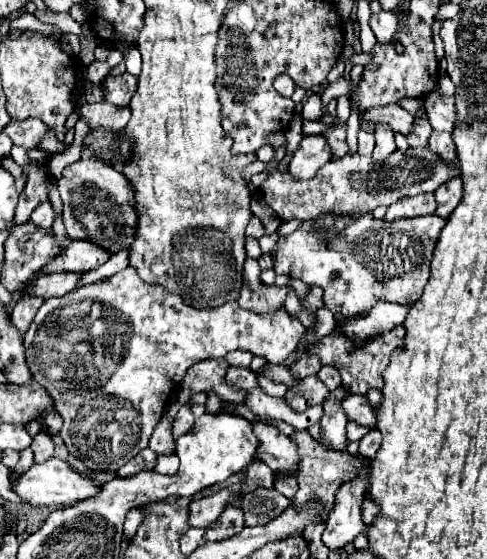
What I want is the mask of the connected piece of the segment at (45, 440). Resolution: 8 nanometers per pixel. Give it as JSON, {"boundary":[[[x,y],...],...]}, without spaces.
{"boundary":[[[40,430],[40,432],[34,436],[34,440],[32,440],[32,446],[30,446],[30,448],[34,450],[34,460],[36,460],[36,462],[48,460],[48,458],[52,456],[52,452],[54,452],[52,436],[50,436],[48,432]]]}

